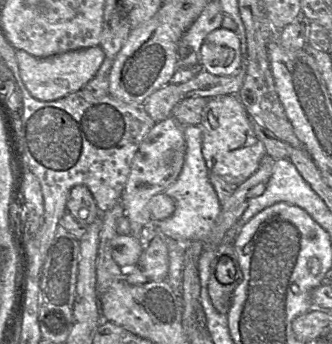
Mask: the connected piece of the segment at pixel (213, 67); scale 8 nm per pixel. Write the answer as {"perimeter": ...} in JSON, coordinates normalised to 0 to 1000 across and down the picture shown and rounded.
{"perimeter":[[[663,78],[630,96],[602,140],[611,203],[648,221],[690,221],[726,192],[726,119],[711,93]]]}

